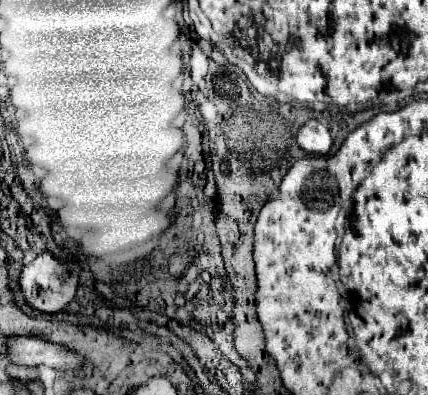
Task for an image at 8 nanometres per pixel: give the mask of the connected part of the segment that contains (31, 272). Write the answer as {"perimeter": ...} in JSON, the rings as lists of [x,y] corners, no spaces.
{"perimeter":[[[50,252],[38,254],[36,260],[32,260],[30,264],[26,264],[26,266],[22,268],[22,274],[20,274],[20,284],[22,284],[22,288],[24,288],[26,302],[28,302],[30,306],[34,306],[36,310],[50,312],[50,314],[62,310],[62,308],[64,308],[66,304],[70,304],[72,298],[76,296],[78,282],[80,282],[80,272],[82,272],[80,266],[62,262],[62,260],[54,258]]]}

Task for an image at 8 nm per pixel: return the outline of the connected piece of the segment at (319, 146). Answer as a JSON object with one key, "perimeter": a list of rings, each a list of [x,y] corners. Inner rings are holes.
{"perimeter":[[[308,120],[300,130],[298,130],[298,146],[306,152],[316,152],[316,154],[328,154],[332,148],[332,136],[330,130],[320,124],[318,120]]]}

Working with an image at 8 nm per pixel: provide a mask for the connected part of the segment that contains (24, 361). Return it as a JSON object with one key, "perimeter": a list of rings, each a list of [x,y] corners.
{"perimeter":[[[28,336],[8,338],[8,350],[10,350],[8,358],[22,366],[48,364],[50,368],[58,368],[58,370],[76,370],[82,364],[82,358],[66,352],[62,346]]]}

